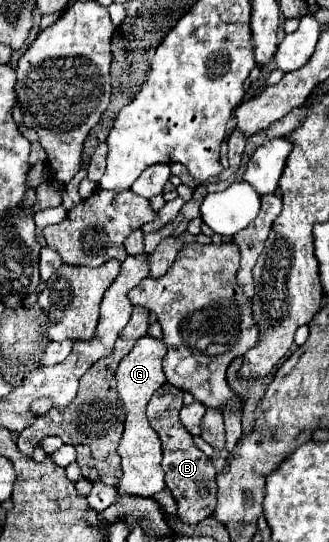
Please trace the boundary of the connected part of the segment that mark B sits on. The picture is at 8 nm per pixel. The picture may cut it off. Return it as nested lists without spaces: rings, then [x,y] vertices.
[[[165,383],[161,385],[149,405],[147,405],[147,417],[151,427],[157,431],[159,439],[163,441],[163,471],[165,471],[165,485],[171,491],[173,499],[177,501],[177,517],[185,523],[197,523],[215,511],[217,501],[217,485],[215,485],[215,467],[213,461],[193,443],[193,435],[181,425],[179,411],[183,407],[181,389]]]

